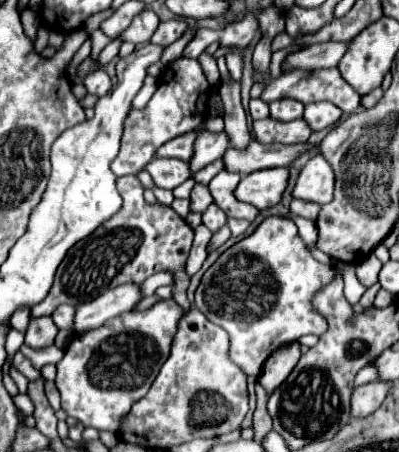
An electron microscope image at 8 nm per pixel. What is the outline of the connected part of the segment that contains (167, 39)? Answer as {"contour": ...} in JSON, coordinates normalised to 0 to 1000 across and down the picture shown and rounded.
{"contour":[[[431,42],[401,49],[391,73],[381,77],[381,95],[386,100],[426,100],[431,91],[441,91],[469,66],[471,55],[464,46]]]}

